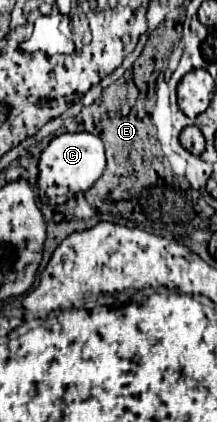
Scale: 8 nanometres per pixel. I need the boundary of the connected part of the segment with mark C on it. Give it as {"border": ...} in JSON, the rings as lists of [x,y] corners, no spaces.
{"border":[[[67,132],[55,136],[39,162],[39,194],[45,204],[63,204],[75,194],[87,192],[105,170],[103,140],[89,132]]]}

